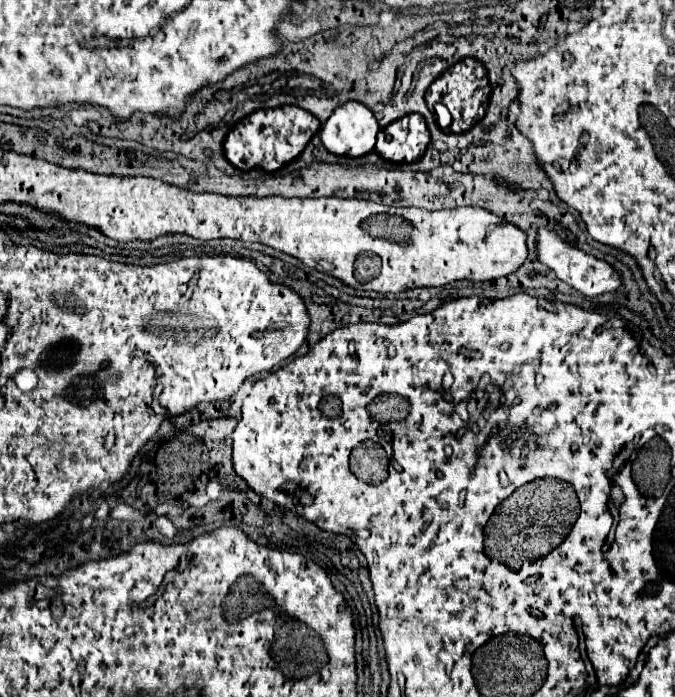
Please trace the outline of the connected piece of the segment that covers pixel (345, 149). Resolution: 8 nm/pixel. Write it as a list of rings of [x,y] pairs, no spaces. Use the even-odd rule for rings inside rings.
[[[350,100],[338,106],[320,128],[320,140],[332,154],[364,156],[372,152],[380,126],[364,104]]]

